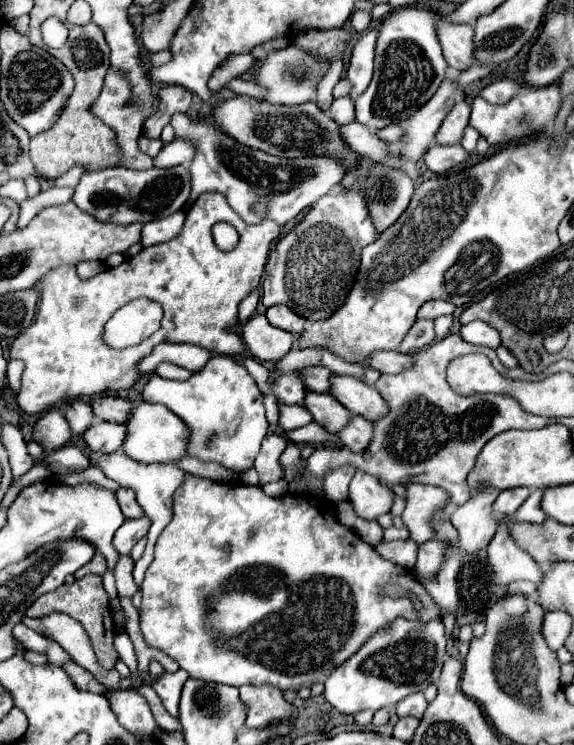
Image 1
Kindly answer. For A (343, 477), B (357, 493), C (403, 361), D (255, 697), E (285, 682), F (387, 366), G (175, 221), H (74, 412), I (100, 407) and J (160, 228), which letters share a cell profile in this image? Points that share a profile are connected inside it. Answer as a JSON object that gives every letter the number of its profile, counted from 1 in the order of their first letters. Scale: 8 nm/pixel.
{"A":1,"B":2,"C":3,"D":4,"E":5,"F":3,"G":6,"H":7,"I":8,"J":6}

